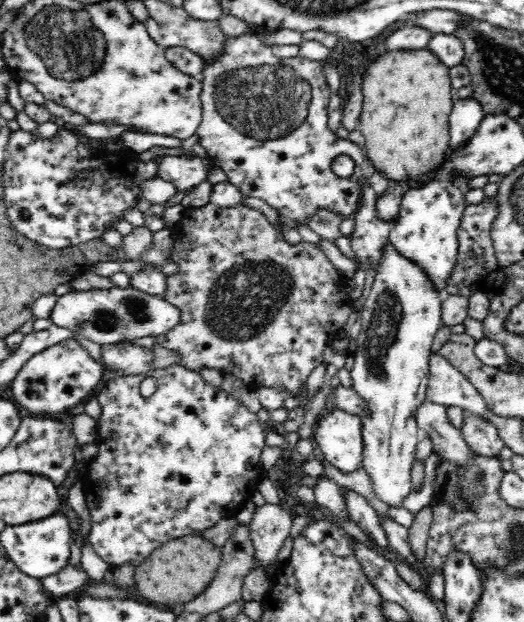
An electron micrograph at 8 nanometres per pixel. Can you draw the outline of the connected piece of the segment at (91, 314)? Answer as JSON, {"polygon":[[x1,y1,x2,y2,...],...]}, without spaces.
{"polygon":[[113,287,90,291,70,291,58,297,50,320,63,329,81,333,101,346,131,342,139,337,161,336,171,331,179,319,181,310,165,300,164,296,149,295,135,287]]}

